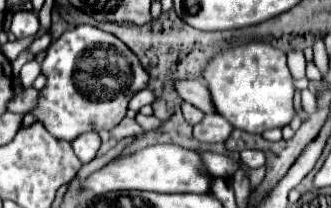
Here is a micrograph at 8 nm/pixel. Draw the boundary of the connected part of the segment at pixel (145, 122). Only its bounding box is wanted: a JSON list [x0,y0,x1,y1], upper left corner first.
[135,113,161,131]

